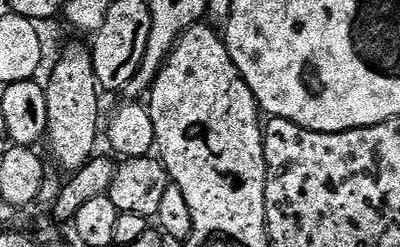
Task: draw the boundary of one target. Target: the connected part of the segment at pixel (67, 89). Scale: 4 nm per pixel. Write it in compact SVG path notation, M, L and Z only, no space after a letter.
M87 43L72 44L60 56L52 68L52 77L46 80L46 110L48 111L48 135L46 145L52 151L57 165L69 173L79 172L87 160L91 160L96 148L96 135L101 135L100 96L102 89L96 83L92 50Z

